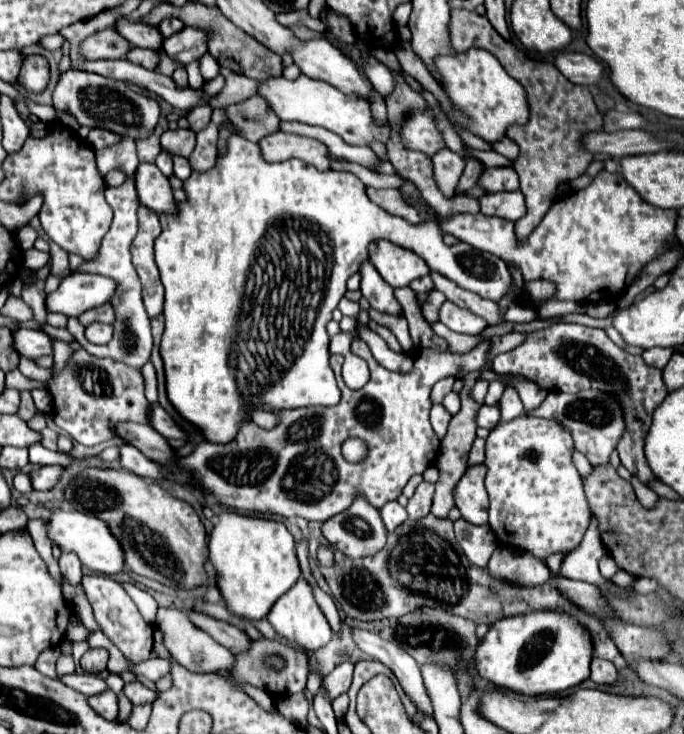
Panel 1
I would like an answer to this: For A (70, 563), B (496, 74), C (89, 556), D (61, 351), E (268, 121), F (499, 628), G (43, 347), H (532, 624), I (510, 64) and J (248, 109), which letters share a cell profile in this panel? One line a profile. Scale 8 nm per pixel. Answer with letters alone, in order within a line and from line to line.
A
B
C
D
E J
F H
G
I

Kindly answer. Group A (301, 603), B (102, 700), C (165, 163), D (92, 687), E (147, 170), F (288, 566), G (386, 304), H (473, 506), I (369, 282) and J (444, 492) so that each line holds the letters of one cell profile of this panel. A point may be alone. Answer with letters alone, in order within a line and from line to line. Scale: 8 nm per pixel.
A
B
C
D
E
F
G I
H
J

